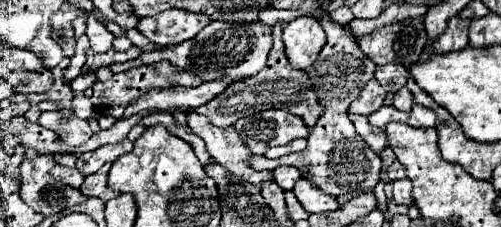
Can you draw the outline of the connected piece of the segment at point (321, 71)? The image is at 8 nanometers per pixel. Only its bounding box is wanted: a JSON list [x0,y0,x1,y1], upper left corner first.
[249,18,381,196]

